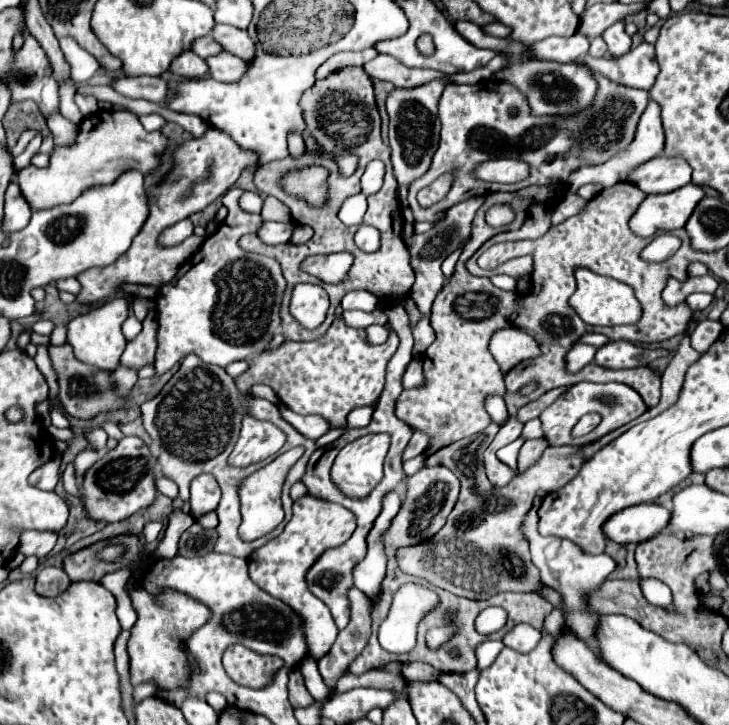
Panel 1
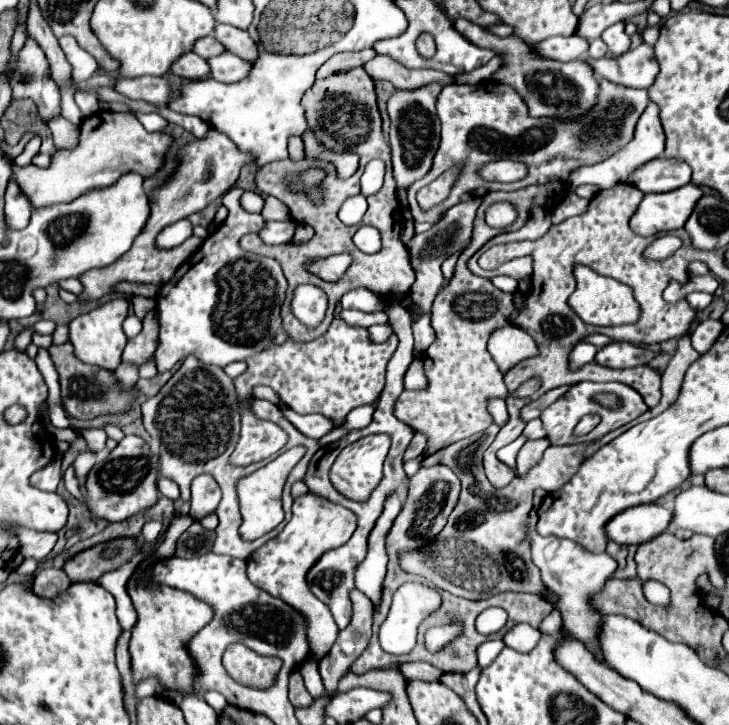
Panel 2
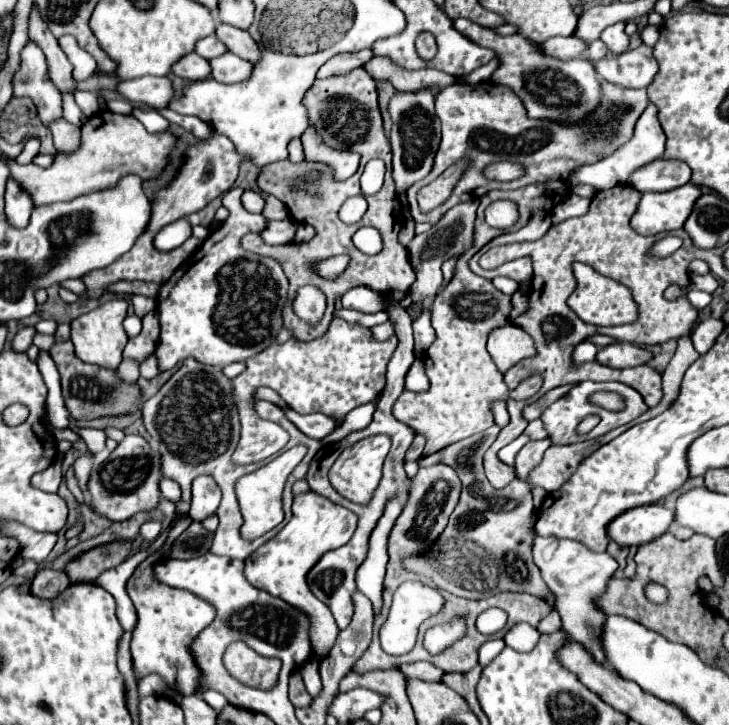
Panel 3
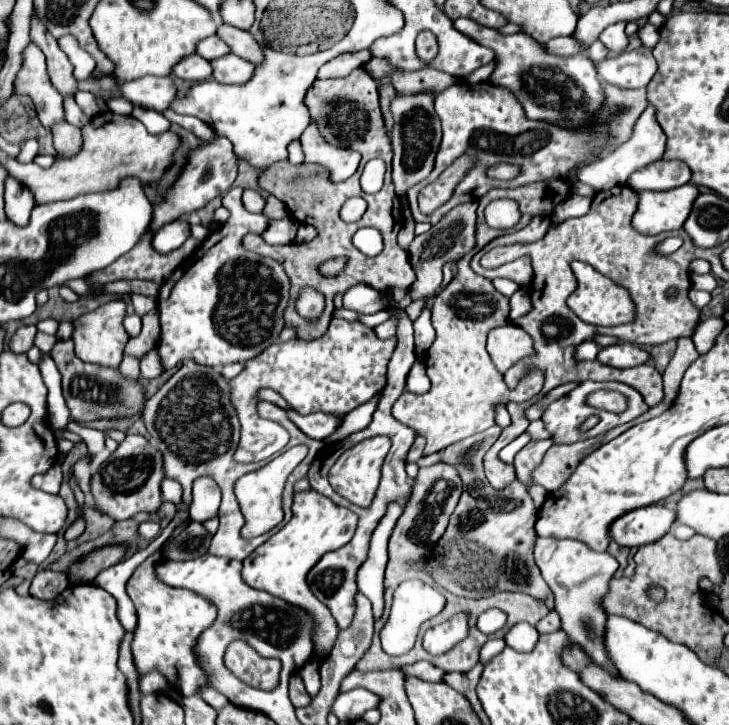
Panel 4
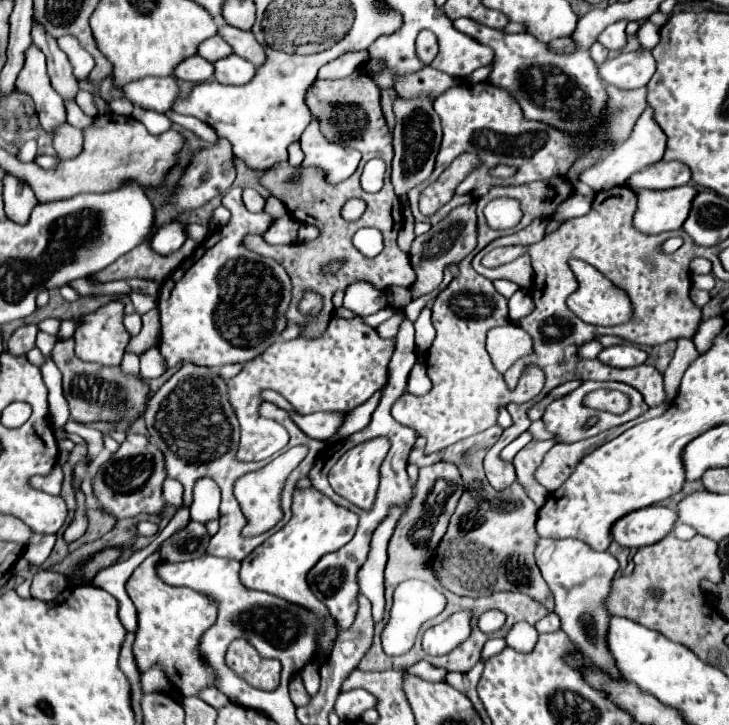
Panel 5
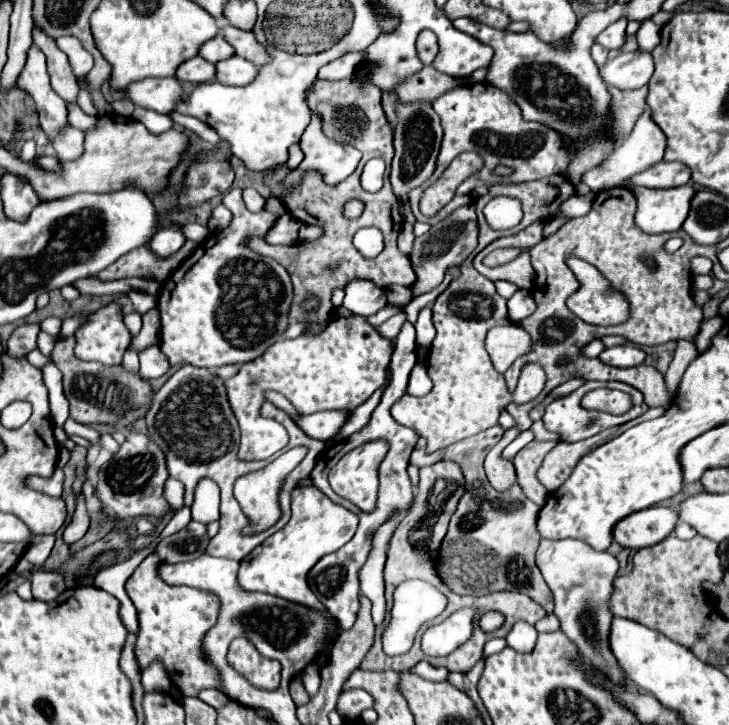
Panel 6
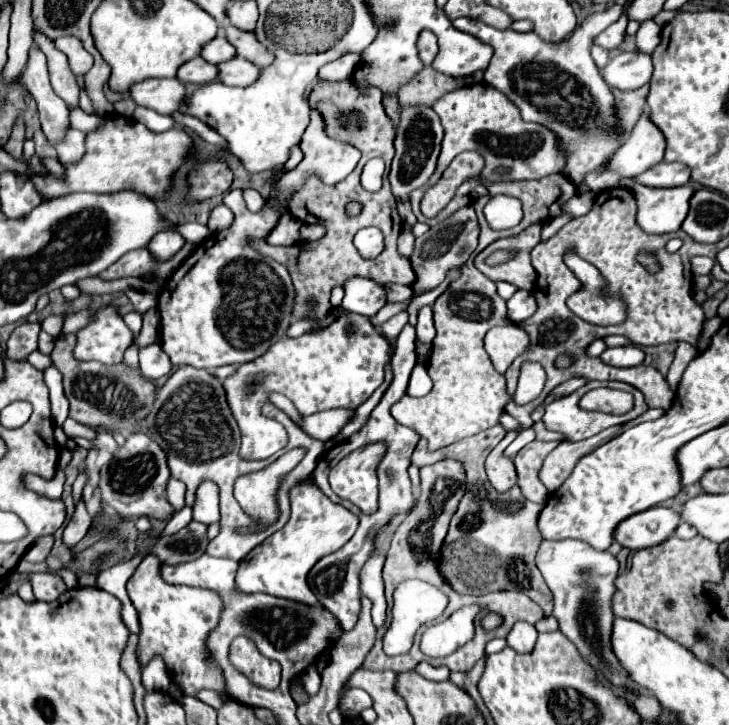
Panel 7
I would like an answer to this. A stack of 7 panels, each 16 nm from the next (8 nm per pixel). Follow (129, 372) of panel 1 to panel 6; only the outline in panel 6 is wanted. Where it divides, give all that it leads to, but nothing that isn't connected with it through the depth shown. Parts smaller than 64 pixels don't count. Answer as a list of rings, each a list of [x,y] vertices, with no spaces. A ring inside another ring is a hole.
[[[129,349],[126,350],[123,356],[122,365],[127,371],[138,372],[139,371],[138,353],[134,350]]]

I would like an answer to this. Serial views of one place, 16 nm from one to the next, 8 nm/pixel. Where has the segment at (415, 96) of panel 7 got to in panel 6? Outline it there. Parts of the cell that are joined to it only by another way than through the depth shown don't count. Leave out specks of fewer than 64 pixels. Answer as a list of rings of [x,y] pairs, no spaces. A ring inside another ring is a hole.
[[[424,66],[420,72],[416,72],[416,76],[408,76],[408,80],[404,80],[396,88],[396,94],[402,102],[412,102],[412,100],[434,102],[448,88],[456,88],[466,82],[470,82],[470,80],[450,78],[444,72],[436,72],[432,66]]]

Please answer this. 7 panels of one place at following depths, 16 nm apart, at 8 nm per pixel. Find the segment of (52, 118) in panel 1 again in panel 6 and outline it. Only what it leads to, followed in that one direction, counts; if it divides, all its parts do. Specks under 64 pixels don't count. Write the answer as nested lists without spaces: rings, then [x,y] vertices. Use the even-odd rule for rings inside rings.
[[[66,124],[64,128],[60,128],[60,136],[56,136],[54,140],[54,150],[60,160],[74,160],[82,154],[84,150],[82,144],[84,144],[82,130]]]

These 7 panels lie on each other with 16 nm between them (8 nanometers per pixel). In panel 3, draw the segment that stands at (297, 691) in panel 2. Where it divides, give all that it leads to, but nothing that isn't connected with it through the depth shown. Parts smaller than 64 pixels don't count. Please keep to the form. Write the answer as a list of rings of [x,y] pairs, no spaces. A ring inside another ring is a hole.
[[[294,672],[289,679],[289,699],[295,708],[309,706],[312,703],[312,697],[306,691],[300,672]]]

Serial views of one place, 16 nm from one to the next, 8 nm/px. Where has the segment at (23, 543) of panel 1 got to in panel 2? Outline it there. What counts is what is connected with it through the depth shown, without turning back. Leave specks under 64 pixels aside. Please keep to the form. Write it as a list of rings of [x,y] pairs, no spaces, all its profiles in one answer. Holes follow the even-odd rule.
[[[18,528],[16,532],[20,540],[20,552],[24,554],[24,558],[34,556],[38,562],[50,554],[58,538],[56,533],[37,532],[28,528]]]

